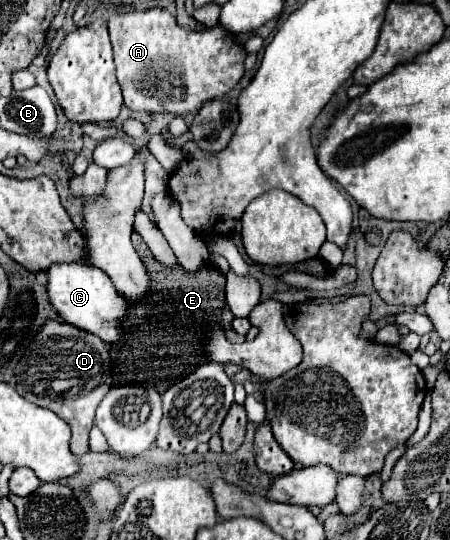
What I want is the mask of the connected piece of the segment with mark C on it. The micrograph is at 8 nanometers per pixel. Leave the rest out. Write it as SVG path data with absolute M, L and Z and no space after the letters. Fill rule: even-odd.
M72 262L72 264L54 264L46 270L46 274L48 274L50 302L68 324L86 330L90 334L96 334L108 344L122 340L124 334L122 322L128 318L128 304L102 270L90 264Z

